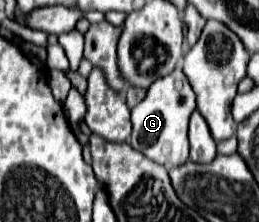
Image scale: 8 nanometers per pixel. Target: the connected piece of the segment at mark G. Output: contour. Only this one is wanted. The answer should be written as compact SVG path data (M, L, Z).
M178 66L166 78L158 78L158 82L154 82L148 88L146 98L132 110L132 136L130 136L132 148L166 168L176 168L186 164L188 162L188 118L194 112L194 108L196 108L194 90L190 82L186 82L186 76Z

